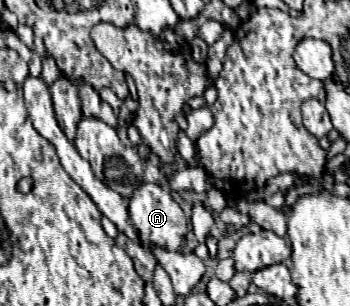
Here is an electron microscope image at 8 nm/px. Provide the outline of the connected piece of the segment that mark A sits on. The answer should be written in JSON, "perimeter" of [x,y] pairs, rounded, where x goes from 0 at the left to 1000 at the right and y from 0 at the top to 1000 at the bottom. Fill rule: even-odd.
{"perimeter":[[[406,601],[389,614],[389,627],[371,647],[371,719],[389,739],[400,784],[429,791],[440,804],[463,804],[480,817],[514,817],[526,771],[537,765],[537,719],[509,673],[509,660],[491,647],[486,621],[451,608],[451,601]]]}

